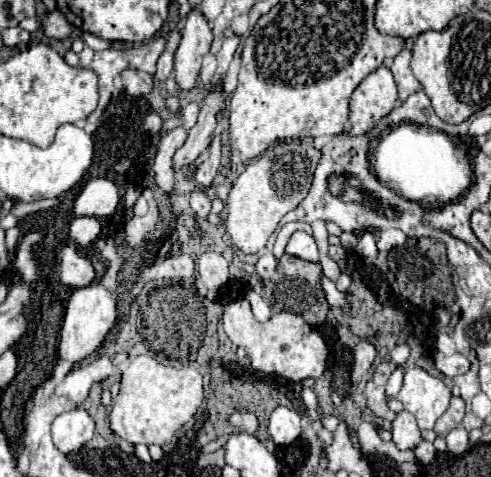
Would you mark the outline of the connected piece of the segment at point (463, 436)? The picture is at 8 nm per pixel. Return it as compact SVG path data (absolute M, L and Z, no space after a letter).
M460 426L460 428L454 428L448 436L446 436L446 444L448 444L448 450L456 456L460 456L462 452L468 450L468 432Z

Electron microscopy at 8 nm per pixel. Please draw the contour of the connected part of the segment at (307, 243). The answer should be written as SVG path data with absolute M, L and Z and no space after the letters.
M294 232L290 236L290 240L288 240L286 252L290 256L296 256L296 258L302 258L302 260L308 260L308 262L320 262L320 254L318 254L316 242L306 232Z

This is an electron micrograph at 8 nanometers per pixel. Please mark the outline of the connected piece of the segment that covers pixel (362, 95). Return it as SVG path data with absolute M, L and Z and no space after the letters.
M380 66L368 74L350 100L350 136L362 136L398 106L398 90L392 72Z

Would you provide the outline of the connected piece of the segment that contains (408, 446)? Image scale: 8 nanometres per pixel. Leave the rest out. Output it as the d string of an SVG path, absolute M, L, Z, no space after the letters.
M404 410L396 414L392 422L392 442L396 444L398 450L412 450L422 442L416 418L410 412Z

